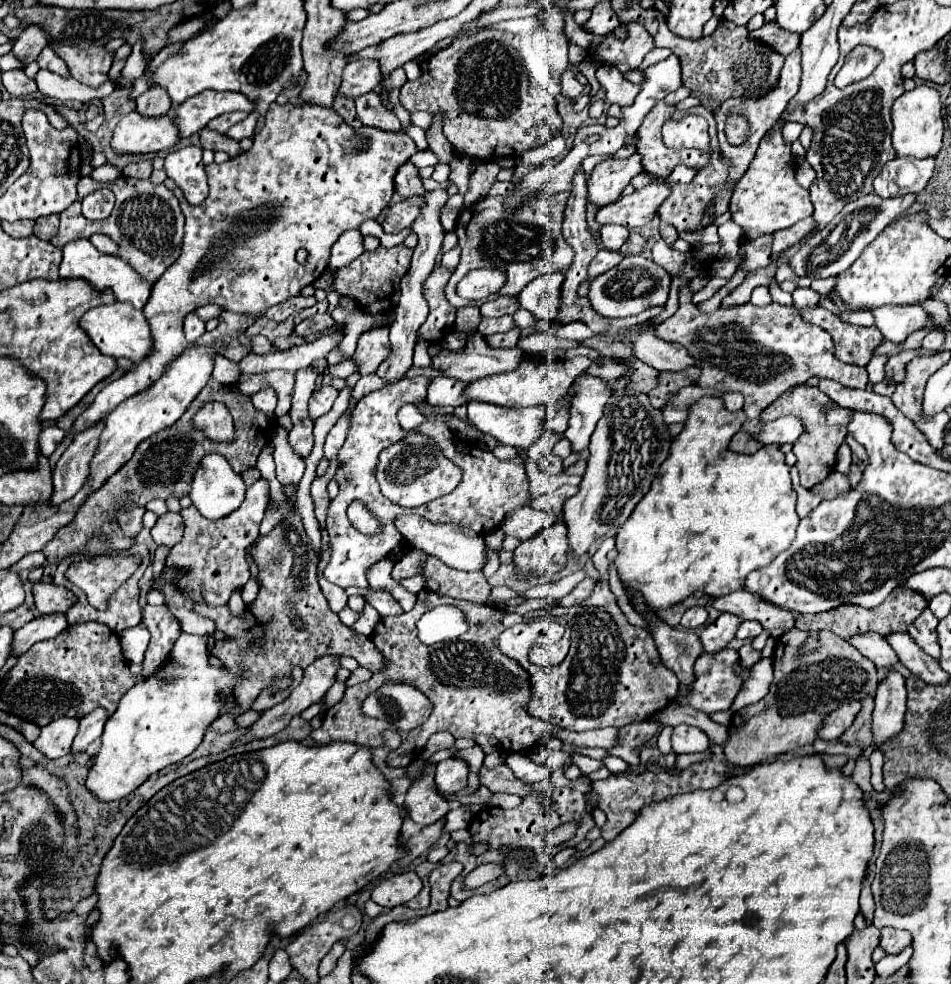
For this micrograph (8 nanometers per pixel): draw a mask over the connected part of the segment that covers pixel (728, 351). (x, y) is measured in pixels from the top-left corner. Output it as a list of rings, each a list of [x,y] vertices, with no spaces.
[[[688,288],[680,290],[678,312],[660,324],[656,334],[662,340],[682,344],[690,352],[702,372],[696,382],[700,388],[740,392],[744,396],[744,414],[748,418],[758,418],[774,398],[812,376],[836,380],[846,388],[866,388],[866,368],[840,362],[834,356],[830,334],[804,322],[796,308],[784,308],[774,302],[766,308],[758,308],[748,302],[746,306],[726,310],[726,320],[710,320],[708,314],[700,314],[694,308],[691,297]]]

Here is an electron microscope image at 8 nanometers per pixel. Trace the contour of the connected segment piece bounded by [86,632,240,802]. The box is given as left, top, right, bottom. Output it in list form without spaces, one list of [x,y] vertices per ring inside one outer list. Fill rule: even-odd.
[[[182,632],[180,638],[174,642],[174,648],[170,652],[170,658],[150,676],[132,686],[122,700],[118,702],[116,712],[108,718],[104,734],[102,734],[102,746],[96,754],[96,762],[90,768],[90,774],[86,778],[86,786],[90,792],[94,792],[104,802],[124,798],[132,790],[136,790],[148,776],[156,774],[158,770],[180,762],[188,754],[192,754],[204,740],[204,734],[208,726],[220,716],[222,706],[226,700],[220,696],[222,692],[234,692],[240,674],[230,672],[226,666],[212,666],[210,660],[210,640],[216,640],[218,636],[196,636]]]

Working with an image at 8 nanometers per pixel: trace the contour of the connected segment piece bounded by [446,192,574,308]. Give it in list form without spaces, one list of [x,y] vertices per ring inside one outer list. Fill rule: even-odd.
[[[560,192],[554,196],[554,212],[552,200],[546,194],[536,194],[530,200],[522,202],[518,210],[504,210],[504,196],[486,196],[476,204],[464,208],[456,220],[454,232],[458,234],[458,246],[462,248],[462,258],[452,278],[446,284],[446,298],[452,306],[480,306],[482,300],[462,300],[456,296],[456,284],[476,268],[498,268],[506,274],[506,282],[500,288],[500,294],[518,296],[520,290],[536,276],[546,272],[566,272],[570,266],[570,246],[562,238],[562,218],[566,210],[566,200],[570,192]]]

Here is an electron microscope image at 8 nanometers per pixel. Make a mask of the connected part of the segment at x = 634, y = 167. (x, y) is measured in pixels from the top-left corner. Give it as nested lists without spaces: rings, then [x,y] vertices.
[[[636,152],[630,158],[606,158],[596,164],[588,182],[588,202],[606,206],[620,198],[620,192],[628,186],[630,178],[644,170],[642,156]]]

